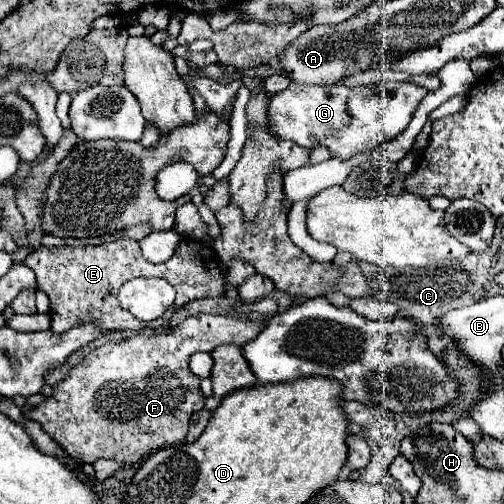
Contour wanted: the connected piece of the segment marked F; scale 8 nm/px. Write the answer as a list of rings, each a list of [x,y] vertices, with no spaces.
[[[195,315],[195,317],[189,317],[185,319],[183,323],[179,323],[171,333],[165,333],[165,335],[137,335],[137,337],[131,337],[131,339],[125,339],[125,341],[117,341],[117,343],[105,343],[103,347],[91,351],[79,365],[75,365],[71,371],[69,371],[69,377],[65,381],[61,381],[55,389],[53,389],[53,395],[47,397],[37,409],[33,411],[25,411],[25,417],[41,423],[41,427],[77,461],[77,463],[95,463],[97,459],[117,459],[121,463],[141,463],[143,459],[147,459],[147,455],[153,455],[155,451],[161,451],[165,447],[171,447],[175,443],[181,443],[185,441],[187,437],[187,427],[189,427],[189,419],[195,411],[203,409],[203,403],[205,403],[205,395],[203,391],[199,389],[199,377],[195,377],[191,371],[189,371],[189,357],[197,351],[206,351],[211,353],[213,347],[217,347],[217,343],[237,343],[239,347],[251,339],[255,339],[259,335],[259,331],[263,329],[263,319],[245,319],[245,317],[237,317],[237,315]]]

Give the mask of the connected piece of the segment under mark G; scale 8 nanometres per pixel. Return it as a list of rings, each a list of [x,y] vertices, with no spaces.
[[[385,81],[371,87],[291,83],[269,99],[267,133],[275,139],[295,141],[305,149],[323,145],[331,157],[347,161],[403,133],[425,91],[413,83],[399,81]]]

